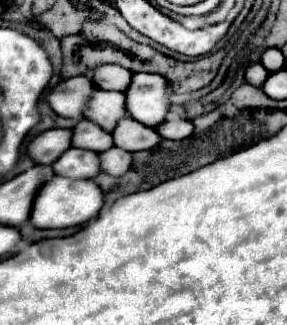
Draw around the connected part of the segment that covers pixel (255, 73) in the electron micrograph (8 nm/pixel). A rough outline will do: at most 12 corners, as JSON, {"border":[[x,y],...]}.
{"border":[[260,62],[246,66],[244,78],[260,88],[268,70]]}

